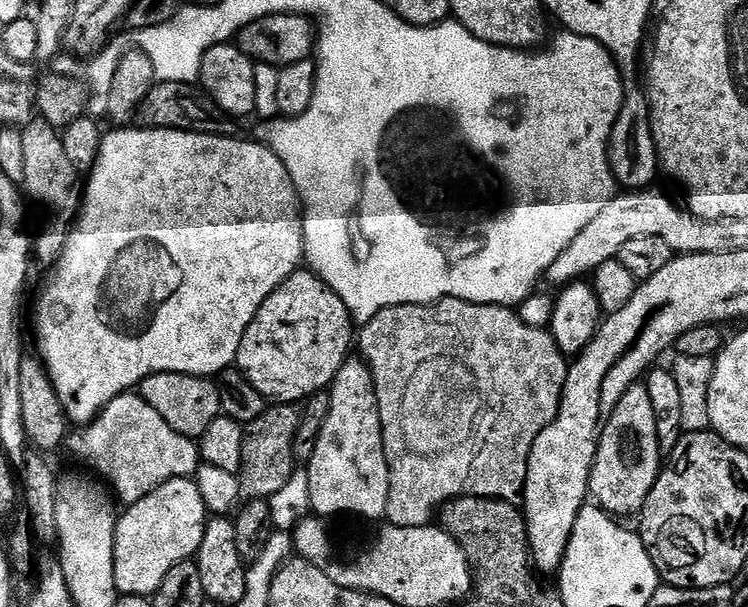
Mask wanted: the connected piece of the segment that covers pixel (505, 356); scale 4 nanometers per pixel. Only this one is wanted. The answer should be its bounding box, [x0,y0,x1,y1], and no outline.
[358,300,569,528]

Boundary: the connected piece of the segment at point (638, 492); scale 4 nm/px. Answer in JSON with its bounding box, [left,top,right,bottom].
[588,382,662,517]

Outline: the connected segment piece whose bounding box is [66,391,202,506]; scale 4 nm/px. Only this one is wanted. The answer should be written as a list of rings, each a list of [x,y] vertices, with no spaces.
[[[135,391],[114,398],[92,423],[77,427],[68,436],[66,448],[88,467],[85,469],[95,473],[124,506],[146,498],[146,494],[174,478],[195,477],[202,463],[197,441],[178,434],[178,430],[171,428],[162,414]]]

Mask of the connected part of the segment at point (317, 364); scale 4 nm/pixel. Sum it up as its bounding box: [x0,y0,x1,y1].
[235,270,354,405]

